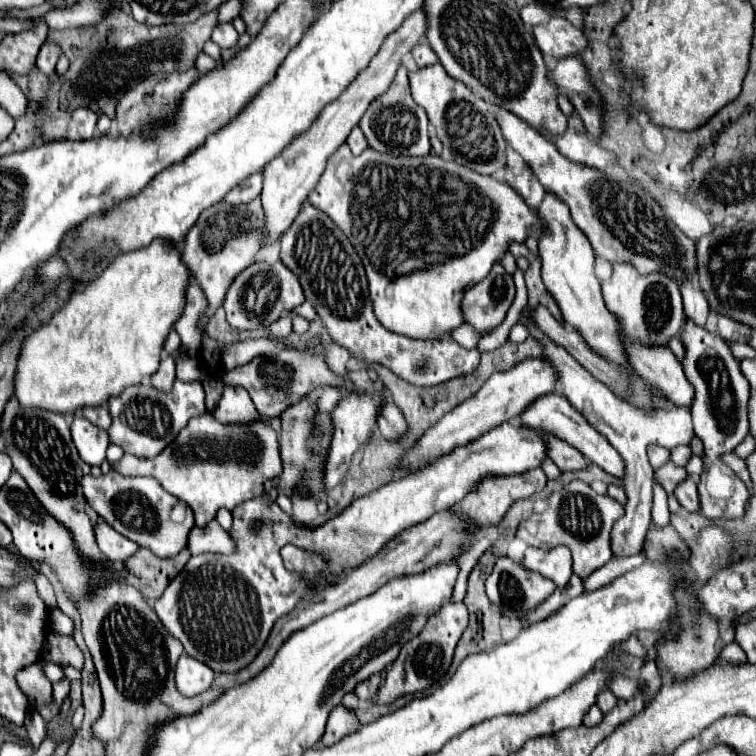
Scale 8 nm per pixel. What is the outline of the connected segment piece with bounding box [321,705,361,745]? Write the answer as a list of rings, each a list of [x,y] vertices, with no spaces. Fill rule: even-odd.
[[[337,705],[329,715],[329,721],[327,721],[327,727],[325,727],[325,733],[323,733],[321,741],[325,745],[337,743],[343,735],[347,735],[351,731],[357,731],[359,727],[361,727],[361,723],[355,717],[355,713],[351,709],[347,709],[345,705]]]

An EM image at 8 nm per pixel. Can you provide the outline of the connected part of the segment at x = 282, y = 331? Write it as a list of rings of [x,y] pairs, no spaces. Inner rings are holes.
[[[289,313],[283,315],[283,319],[275,321],[275,323],[269,327],[269,331],[271,331],[271,335],[277,337],[277,339],[289,337],[289,335],[293,333],[293,321],[291,321],[291,315],[289,315]]]

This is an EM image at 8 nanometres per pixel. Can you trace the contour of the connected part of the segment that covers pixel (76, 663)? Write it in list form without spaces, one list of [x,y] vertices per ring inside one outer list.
[[[53,631],[47,635],[47,645],[43,649],[43,657],[53,663],[69,663],[75,669],[83,667],[83,653],[75,645],[73,637],[53,633]]]

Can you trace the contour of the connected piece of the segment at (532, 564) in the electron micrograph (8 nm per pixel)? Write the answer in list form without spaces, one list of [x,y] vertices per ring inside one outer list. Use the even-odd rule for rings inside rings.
[[[527,547],[523,565],[531,571],[537,571],[555,581],[557,587],[565,587],[565,583],[573,575],[573,559],[567,547],[555,547],[549,551]]]

